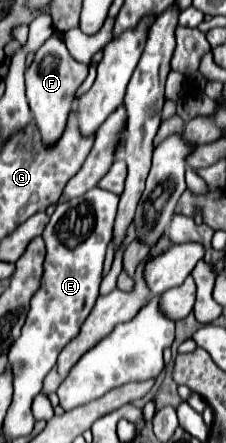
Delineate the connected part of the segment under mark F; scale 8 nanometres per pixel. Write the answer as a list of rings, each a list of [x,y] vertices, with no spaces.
[[[52,35],[38,48],[36,58],[26,67],[24,76],[28,104],[30,104],[30,110],[36,118],[36,126],[38,126],[40,136],[46,142],[46,146],[52,146],[62,136],[68,116],[72,112],[72,104],[76,100],[76,90],[84,82],[86,74],[88,74],[88,66],[76,62],[68,54],[64,41],[56,35]]]

